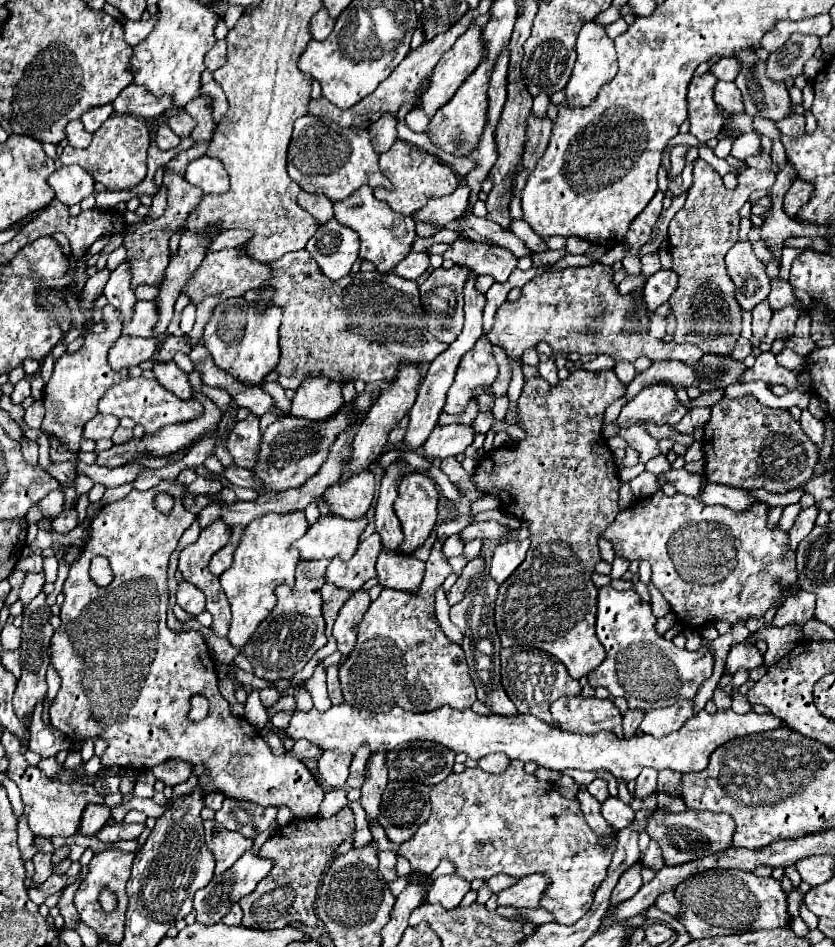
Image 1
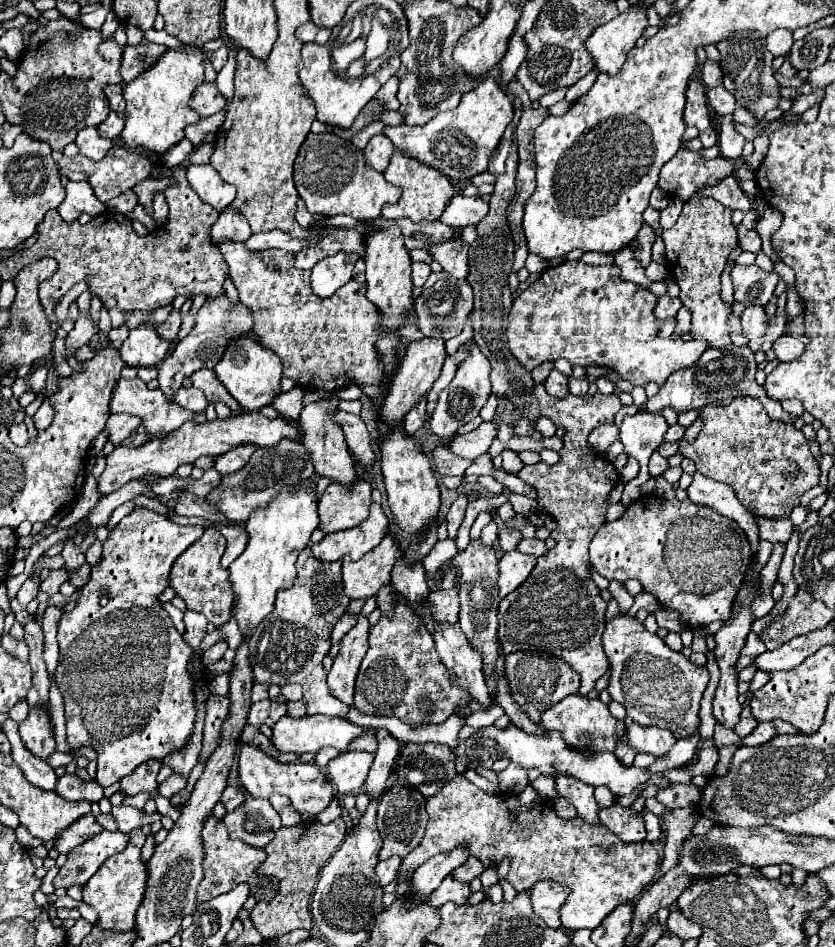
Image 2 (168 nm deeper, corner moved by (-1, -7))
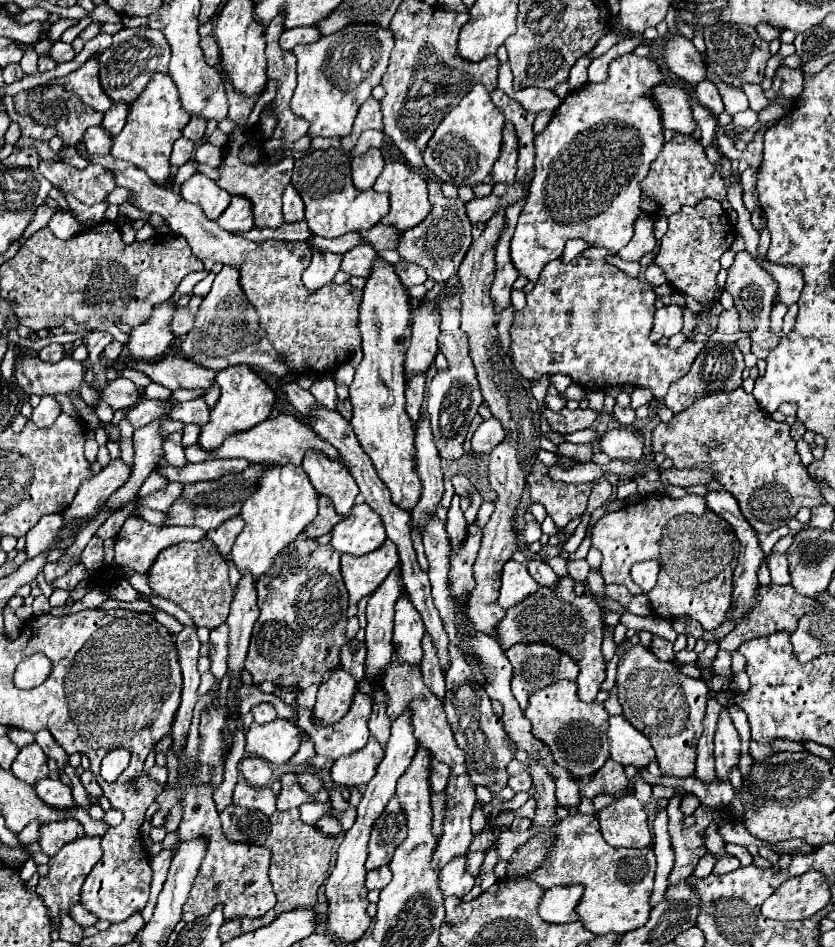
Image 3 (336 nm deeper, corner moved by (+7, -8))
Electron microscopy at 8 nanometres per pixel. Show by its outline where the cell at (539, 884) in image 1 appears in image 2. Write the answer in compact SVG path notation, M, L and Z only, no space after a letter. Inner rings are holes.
M540 881L532 887L532 909L538 917L544 919L544 923L552 929L562 927L560 923L560 907L570 895L568 887L562 887L554 881Z

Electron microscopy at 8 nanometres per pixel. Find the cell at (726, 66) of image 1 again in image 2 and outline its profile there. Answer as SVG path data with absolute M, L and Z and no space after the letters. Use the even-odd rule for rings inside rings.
M706 59L704 65L702 65L702 71L700 71L700 77L702 77L702 83L706 87L722 85L722 71L720 71L720 65L716 61Z

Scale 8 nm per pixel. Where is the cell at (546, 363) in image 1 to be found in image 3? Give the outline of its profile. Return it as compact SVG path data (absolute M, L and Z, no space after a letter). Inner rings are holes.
M550 384L550 386L548 386L546 406L548 406L550 410L554 410L554 412L558 412L560 408L564 408L564 406L566 406L566 398L556 390L556 386L554 386L554 384Z

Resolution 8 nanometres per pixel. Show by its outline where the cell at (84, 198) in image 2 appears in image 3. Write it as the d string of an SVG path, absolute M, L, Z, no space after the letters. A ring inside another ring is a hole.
M58 208L54 212L54 216L50 218L50 222L48 222L48 228L54 232L54 236L58 236L62 240L66 240L66 238L70 238L70 236L74 236L74 234L78 234L82 230L80 222L76 220L72 210L68 210L68 208L66 210Z

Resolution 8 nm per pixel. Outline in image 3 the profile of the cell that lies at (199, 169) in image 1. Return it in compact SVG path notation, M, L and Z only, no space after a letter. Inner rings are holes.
M200 172L182 184L180 196L186 202L198 204L210 220L216 220L230 204L230 194L226 190L222 190L220 186L216 186L214 180L210 180L208 176L204 176Z

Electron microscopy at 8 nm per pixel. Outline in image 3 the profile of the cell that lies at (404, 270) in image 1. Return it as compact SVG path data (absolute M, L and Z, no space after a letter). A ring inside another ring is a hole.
M400 262L400 264L396 264L396 268L398 268L398 276L400 276L400 280L402 280L402 284L406 288L412 288L416 284L424 284L426 278L428 278L426 270L422 266L418 266L418 264Z

